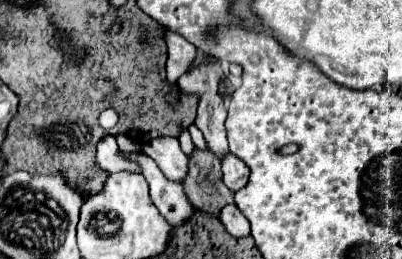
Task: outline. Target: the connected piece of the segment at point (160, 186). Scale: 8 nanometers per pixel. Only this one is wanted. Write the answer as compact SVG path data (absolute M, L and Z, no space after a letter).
M122 153L122 157L128 157L128 161L136 163L142 171L142 175L146 177L146 183L150 187L150 197L152 203L156 205L156 209L160 211L160 215L174 225L174 221L184 221L188 219L192 213L192 205L184 195L184 189L166 179L164 173L158 169L158 165L154 163L154 159L150 159L144 153Z

